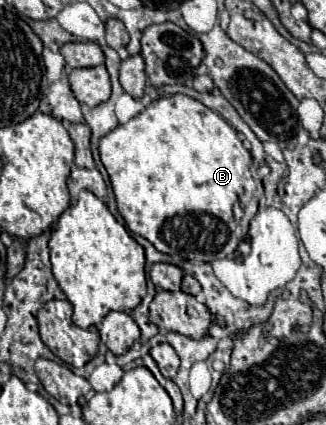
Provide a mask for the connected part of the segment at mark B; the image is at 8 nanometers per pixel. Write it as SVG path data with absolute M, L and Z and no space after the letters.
M170 95L170 97L160 97L156 101L152 101L140 115L136 115L134 119L130 119L128 123L116 127L114 131L110 131L106 137L100 139L100 159L108 171L110 183L112 183L112 191L116 195L116 203L118 203L118 213L122 215L122 219L126 221L128 229L134 235L140 235L144 239L148 239L160 253L166 255L178 255L190 261L198 261L198 263L210 263L216 259L226 259L228 255L232 255L238 247L238 243L246 237L248 231L248 223L252 221L252 217L258 211L258 199L262 197L262 189L258 187L256 179L254 179L254 167L252 167L252 155L250 151L242 145L236 129L232 125L228 125L220 115L216 115L214 111L210 111L208 107L204 107L200 101L188 97L188 95Z

